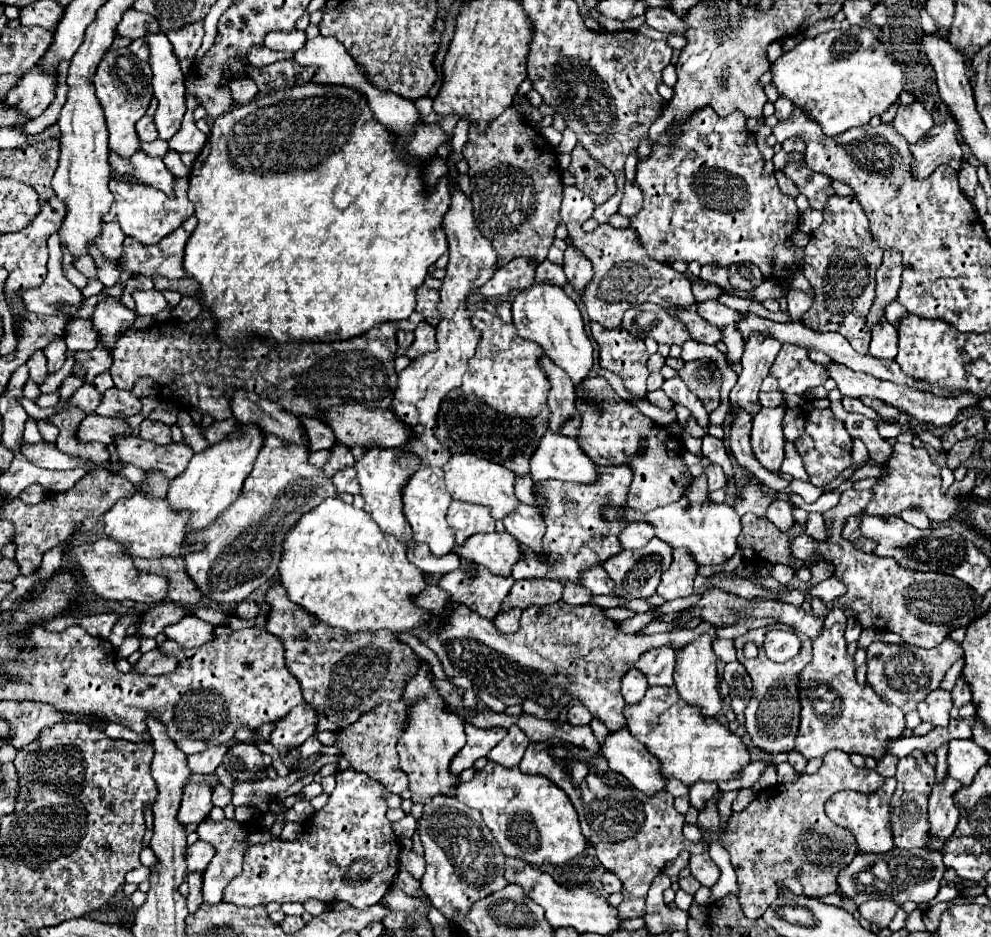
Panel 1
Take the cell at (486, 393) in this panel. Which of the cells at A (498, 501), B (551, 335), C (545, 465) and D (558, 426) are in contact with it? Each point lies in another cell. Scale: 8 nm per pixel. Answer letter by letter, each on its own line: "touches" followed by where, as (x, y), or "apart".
A: touches (486, 459)
B: touches (526, 338)
C: touches (535, 449)
D: touches (548, 390)

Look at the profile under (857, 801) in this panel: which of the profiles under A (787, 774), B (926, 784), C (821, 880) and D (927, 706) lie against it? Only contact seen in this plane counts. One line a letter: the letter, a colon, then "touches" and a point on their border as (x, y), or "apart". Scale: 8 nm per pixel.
A: apart
B: touches (889, 812)
C: touches (841, 825)
D: apart

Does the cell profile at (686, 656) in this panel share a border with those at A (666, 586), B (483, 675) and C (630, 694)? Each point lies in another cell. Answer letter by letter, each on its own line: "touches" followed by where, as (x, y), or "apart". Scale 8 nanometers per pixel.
A: apart
B: touches (695, 639)
C: apart

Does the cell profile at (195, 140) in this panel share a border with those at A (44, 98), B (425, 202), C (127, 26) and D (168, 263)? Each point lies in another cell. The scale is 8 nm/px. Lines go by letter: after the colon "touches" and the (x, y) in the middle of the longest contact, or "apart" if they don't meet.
A: apart
B: touches (203, 145)
C: apart
D: apart

